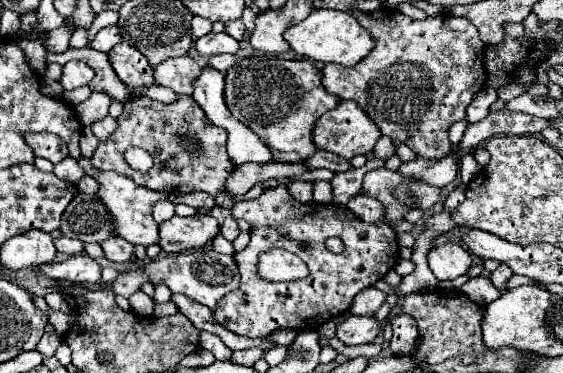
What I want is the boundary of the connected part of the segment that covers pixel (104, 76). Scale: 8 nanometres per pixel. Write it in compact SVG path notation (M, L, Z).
M85 47L85 49L67 49L65 53L59 53L59 55L53 55L53 53L47 53L47 61L49 63L59 63L59 65L65 65L67 61L71 59L77 59L77 61L85 61L93 71L95 71L95 77L91 79L89 87L91 91L101 91L105 95L109 95L111 101L119 101L119 103L129 103L133 101L133 95L129 93L129 89L119 81L117 73L113 71L111 63L109 63L109 57L105 53L99 53L91 47Z

